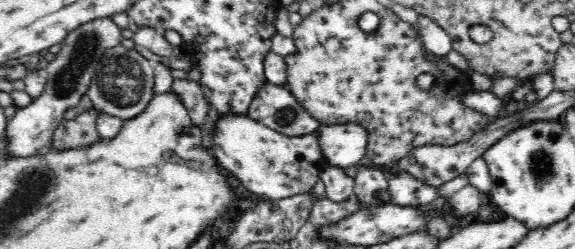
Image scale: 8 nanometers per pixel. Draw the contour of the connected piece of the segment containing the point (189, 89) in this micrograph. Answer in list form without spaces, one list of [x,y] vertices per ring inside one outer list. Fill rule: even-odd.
[[[173,78],[172,93],[178,95],[189,114],[189,122],[201,128],[208,120],[208,101],[198,81]]]

